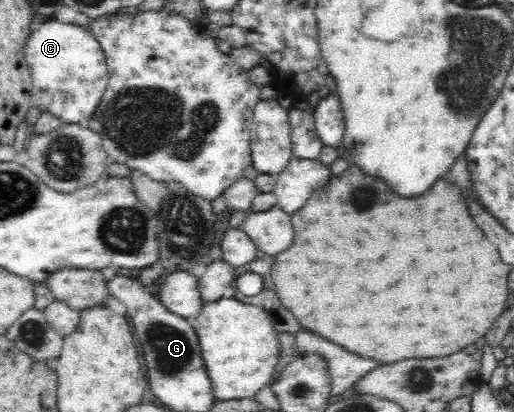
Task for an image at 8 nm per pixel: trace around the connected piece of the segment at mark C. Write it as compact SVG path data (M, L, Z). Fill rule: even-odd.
M57 19L49 20L38 25L30 33L25 45L24 56L33 81L32 107L54 114L65 124L84 123L88 117L92 117L96 105L102 99L108 81L105 55L92 31L72 23L60 23Z

